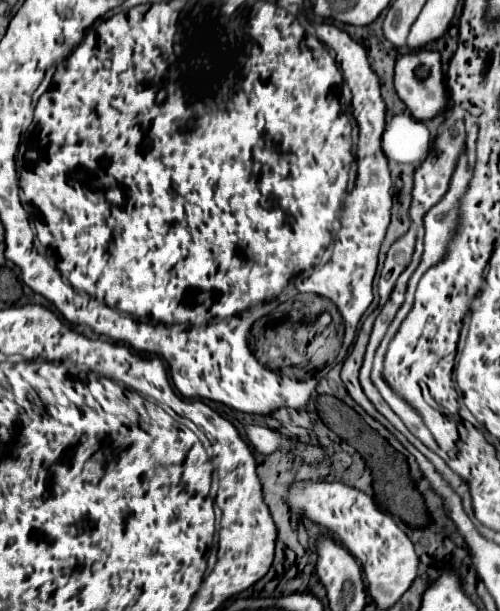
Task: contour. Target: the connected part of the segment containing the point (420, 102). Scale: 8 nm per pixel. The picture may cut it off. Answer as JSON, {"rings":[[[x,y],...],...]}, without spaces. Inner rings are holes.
{"rings":[[[416,50],[410,54],[404,54],[398,58],[396,62],[396,74],[394,74],[394,86],[396,92],[400,96],[400,100],[406,104],[406,108],[410,110],[412,118],[418,122],[424,120],[432,120],[434,116],[438,116],[440,112],[444,112],[448,108],[448,90],[446,90],[446,82],[444,82],[444,74],[442,74],[442,64],[440,64],[440,54],[434,50]],[[416,66],[428,66],[430,68],[430,78],[428,80],[418,80],[414,76]]]}

